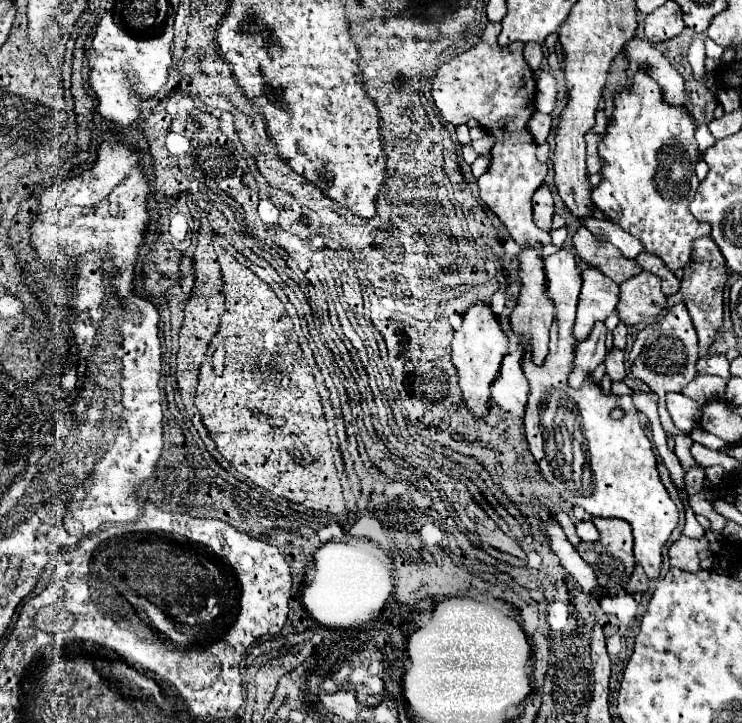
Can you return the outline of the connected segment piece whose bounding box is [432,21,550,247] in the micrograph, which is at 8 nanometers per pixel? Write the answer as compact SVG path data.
M488 21L480 41L468 51L444 63L432 79L432 99L444 121L452 125L476 119L482 129L494 135L496 143L490 151L490 167L478 177L480 199L506 225L510 237L520 245L550 243L550 233L542 231L532 221L532 195L544 183L548 163L536 159L536 141L526 129L536 111L536 79L530 65L524 61L522 43L508 47L498 45L500 23Z

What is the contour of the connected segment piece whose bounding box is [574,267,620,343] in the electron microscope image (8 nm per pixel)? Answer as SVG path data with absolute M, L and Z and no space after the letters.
M588 267L582 271L582 291L578 303L578 315L574 323L574 339L576 343L584 341L596 323L606 321L606 317L616 309L616 301L620 295L618 285L604 277L598 269Z

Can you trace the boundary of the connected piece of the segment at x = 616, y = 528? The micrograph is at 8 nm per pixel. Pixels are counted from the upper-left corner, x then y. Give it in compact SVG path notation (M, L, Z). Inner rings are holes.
M592 517L592 523L596 525L596 529L600 531L600 539L596 543L578 543L578 553L584 557L584 561L588 561L598 575L600 585L604 585L606 593L624 589L624 585L628 583L632 571L634 571L634 553L632 553L632 531L630 525L624 519L614 519L614 517Z

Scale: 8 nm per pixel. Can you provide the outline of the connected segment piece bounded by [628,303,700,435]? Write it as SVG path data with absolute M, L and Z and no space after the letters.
M684 303L674 305L674 307L672 307L662 319L658 319L658 321L652 323L652 325L648 325L646 329L642 329L642 331L636 335L636 341L634 341L632 351L630 351L630 355L628 355L628 363L630 363L630 371L632 371L632 375L638 377L640 381L644 381L644 383L650 387L650 391L658 395L660 422L662 427L664 427L664 431L666 431L668 435L688 435L688 433L683 433L672 425L672 419L670 418L668 411L664 409L664 397L666 397L666 393L670 393L670 391L676 391L676 393L682 391L682 389L684 389L684 387L696 377L696 361L698 361L698 357L700 357L700 353L698 353L696 331L694 331L692 319L690 319L688 309L686 309Z

